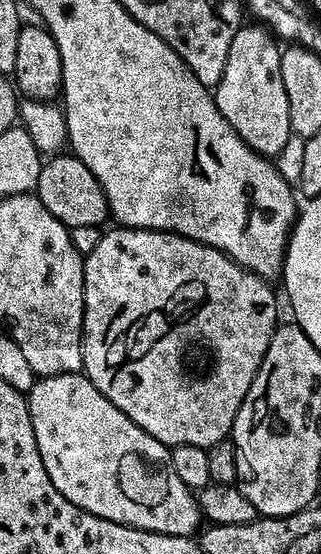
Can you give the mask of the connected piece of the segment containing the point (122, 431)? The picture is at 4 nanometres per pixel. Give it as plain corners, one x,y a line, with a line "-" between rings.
76,372
73,374
48,374
40,377
32,384
31,391
29,389
26,391
25,397
27,399
31,423
33,424
33,436
37,440
37,452
41,452
41,460
45,464
45,472
49,472
49,480
53,480
57,492
61,492
61,496
68,498
74,506
78,506
79,509
89,512
93,516
101,516
105,520
120,522
121,524
132,526
138,530
152,530
158,534
172,534
173,536
185,538
194,535
196,531
200,529
201,515
199,513
199,503
192,490
185,484
181,484
176,470
173,469
170,449
164,446
162,442
158,442
153,436
149,436
149,432
142,430
133,420
129,420
129,416
125,416
125,412
118,410
118,408
87,379
86,374

